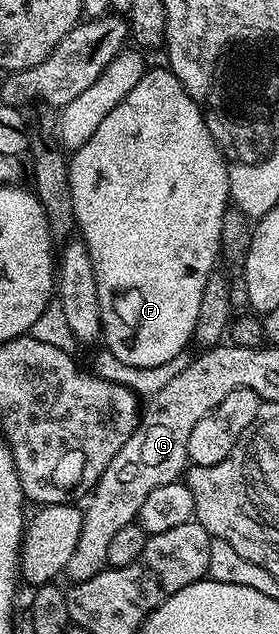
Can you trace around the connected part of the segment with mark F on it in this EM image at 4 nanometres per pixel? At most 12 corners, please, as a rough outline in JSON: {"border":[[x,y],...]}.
{"border":[[146,69],[69,158],[104,345],[186,352],[227,159]]}

